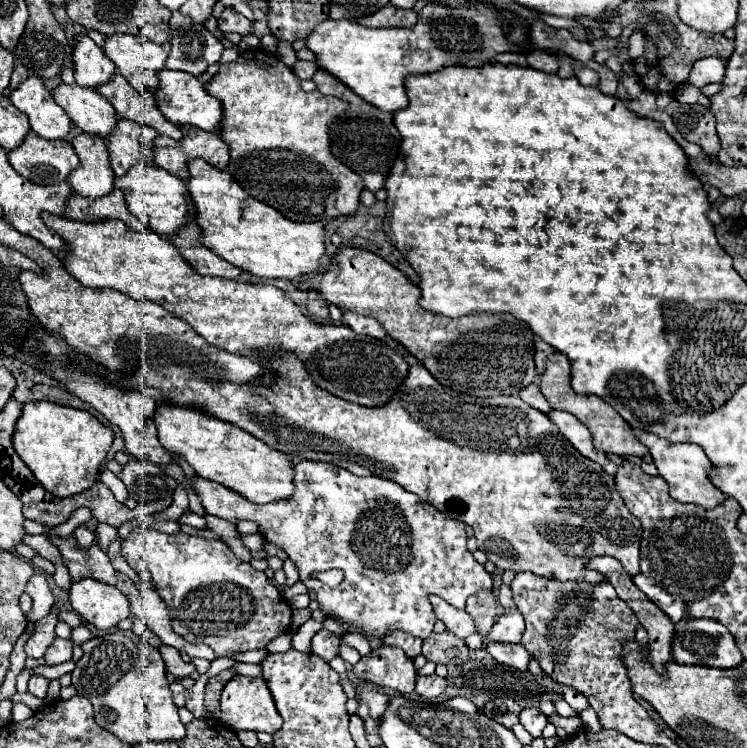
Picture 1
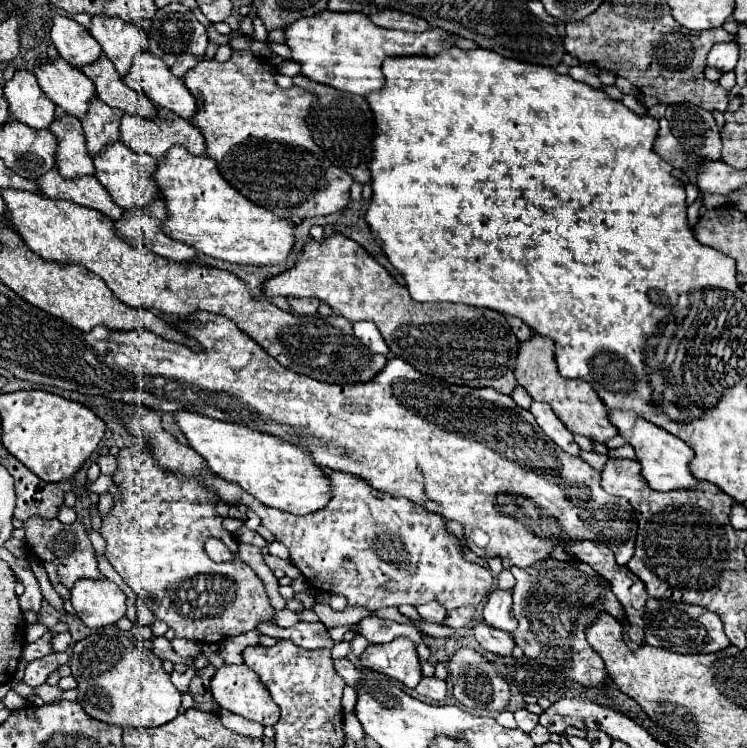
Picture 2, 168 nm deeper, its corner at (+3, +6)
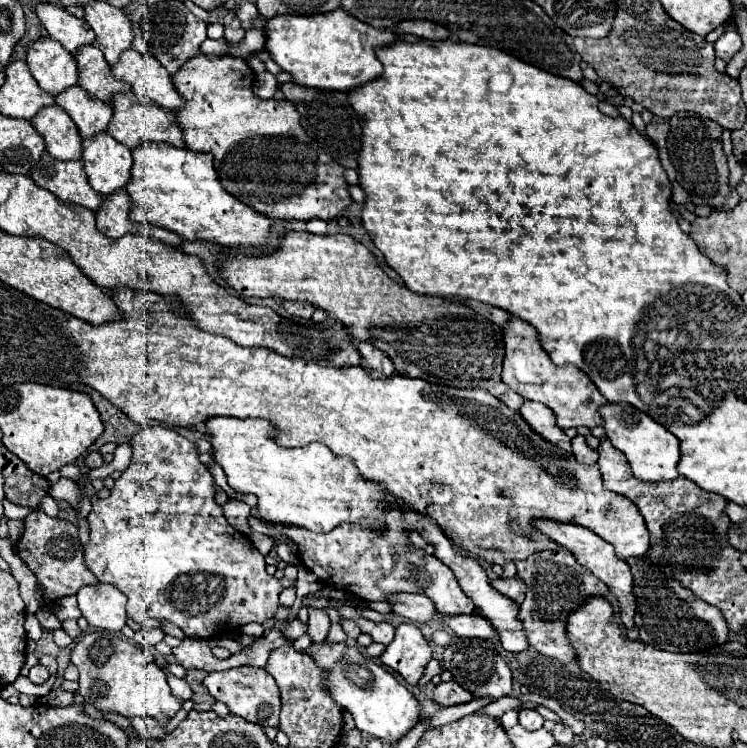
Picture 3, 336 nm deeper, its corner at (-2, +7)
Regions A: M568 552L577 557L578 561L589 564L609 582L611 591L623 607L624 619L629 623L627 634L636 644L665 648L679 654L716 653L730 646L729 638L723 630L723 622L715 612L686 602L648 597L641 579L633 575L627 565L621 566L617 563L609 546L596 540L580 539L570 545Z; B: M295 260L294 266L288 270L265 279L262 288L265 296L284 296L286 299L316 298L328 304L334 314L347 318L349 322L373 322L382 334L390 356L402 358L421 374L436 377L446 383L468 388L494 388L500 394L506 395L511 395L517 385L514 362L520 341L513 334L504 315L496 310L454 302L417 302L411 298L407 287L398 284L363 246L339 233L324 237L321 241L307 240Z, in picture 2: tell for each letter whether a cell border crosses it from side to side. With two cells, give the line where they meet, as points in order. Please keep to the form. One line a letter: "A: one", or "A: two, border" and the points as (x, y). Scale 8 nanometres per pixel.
A: two, border (647, 596), (643, 615), (644, 643)
B: one

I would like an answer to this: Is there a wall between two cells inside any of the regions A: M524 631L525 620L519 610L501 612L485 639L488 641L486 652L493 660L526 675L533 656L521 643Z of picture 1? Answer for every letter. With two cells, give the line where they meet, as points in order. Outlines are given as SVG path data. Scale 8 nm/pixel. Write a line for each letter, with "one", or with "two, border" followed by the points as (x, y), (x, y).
A: two, border (488, 641), (504, 642), (520, 643)

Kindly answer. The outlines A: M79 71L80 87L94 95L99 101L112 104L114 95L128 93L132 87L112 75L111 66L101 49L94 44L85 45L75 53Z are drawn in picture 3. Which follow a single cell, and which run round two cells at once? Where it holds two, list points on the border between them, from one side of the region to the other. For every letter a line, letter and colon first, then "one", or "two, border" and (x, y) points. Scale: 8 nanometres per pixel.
A: one

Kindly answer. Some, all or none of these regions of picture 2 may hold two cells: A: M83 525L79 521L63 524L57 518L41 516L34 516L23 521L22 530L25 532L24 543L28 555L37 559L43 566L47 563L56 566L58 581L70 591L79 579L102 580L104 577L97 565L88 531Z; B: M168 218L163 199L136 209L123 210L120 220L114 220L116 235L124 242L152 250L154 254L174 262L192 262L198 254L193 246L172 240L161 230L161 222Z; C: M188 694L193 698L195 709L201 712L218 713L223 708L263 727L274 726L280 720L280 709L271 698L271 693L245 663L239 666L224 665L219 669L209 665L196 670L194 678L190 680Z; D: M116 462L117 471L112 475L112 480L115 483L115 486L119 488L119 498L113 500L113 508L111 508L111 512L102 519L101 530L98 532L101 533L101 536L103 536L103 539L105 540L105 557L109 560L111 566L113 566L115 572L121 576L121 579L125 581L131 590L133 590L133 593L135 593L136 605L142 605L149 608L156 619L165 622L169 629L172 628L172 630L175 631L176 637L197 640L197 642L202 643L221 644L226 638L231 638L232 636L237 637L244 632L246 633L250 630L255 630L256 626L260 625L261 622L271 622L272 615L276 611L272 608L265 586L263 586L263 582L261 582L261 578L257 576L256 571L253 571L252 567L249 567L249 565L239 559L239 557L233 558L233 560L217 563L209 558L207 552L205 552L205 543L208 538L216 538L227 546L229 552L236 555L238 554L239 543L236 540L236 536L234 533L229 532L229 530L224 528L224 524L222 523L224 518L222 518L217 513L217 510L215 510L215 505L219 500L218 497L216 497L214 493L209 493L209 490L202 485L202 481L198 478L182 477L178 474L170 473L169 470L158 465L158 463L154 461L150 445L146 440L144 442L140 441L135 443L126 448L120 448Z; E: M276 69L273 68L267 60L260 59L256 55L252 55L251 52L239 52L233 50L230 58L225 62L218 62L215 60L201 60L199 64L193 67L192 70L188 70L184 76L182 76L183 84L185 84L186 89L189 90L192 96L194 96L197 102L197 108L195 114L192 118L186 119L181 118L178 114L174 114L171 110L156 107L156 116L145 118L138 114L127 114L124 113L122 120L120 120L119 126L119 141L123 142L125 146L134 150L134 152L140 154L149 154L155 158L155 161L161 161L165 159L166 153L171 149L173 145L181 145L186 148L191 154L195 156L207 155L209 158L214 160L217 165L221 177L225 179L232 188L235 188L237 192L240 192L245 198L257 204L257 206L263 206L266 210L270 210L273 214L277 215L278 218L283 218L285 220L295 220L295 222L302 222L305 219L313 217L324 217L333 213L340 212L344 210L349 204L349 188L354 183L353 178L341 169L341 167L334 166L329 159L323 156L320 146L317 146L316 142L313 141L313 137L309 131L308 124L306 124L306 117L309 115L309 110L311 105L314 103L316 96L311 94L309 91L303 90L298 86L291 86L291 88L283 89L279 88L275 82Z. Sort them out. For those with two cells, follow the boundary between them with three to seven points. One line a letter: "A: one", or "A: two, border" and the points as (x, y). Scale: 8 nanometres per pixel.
A: one
B: one
C: two, border (216, 669), (210, 678), (209, 689), (212, 698), (220, 707)
D: one
E: two, border (190, 119), (202, 135), (205, 154)

